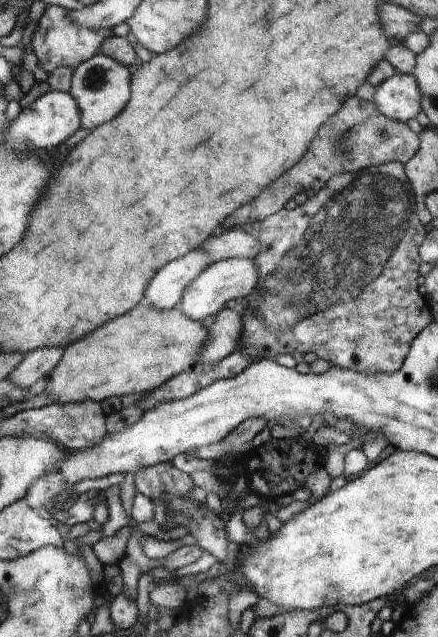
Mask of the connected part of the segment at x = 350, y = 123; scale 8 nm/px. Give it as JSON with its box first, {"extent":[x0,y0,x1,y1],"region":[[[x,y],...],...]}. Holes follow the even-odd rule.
{"extent":[225,96,420,224],"region":[[[356,96],[345,101],[343,106],[329,122],[325,122],[325,128],[321,128],[317,138],[312,140],[307,154],[300,162],[285,172],[273,188],[265,188],[265,196],[257,196],[253,204],[245,204],[241,212],[233,212],[225,224],[253,224],[257,220],[265,220],[268,216],[279,212],[289,198],[295,198],[295,194],[313,188],[318,191],[329,183],[333,176],[364,171],[366,168],[375,167],[378,164],[399,162],[407,164],[420,150],[420,136],[413,132],[407,123],[393,120],[384,116],[372,101],[359,100]],[[345,138],[347,148],[341,148],[339,142]]]}

